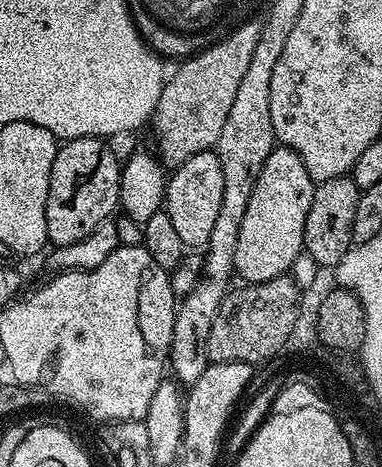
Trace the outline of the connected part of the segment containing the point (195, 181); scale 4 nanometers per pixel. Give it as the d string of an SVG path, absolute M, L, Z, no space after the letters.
M213 149L202 151L172 170L165 187L164 212L169 214L179 239L190 250L205 247L223 204L223 167Z

